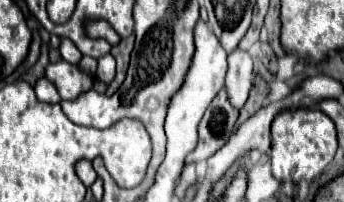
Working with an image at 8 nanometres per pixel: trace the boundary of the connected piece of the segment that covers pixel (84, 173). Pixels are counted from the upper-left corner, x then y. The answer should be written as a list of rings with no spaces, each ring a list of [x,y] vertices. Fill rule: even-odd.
[[[79,160],[77,162],[77,176],[81,178],[81,182],[85,186],[91,186],[95,182],[95,178],[97,178],[97,174],[95,174],[95,170],[93,170],[89,160]]]

